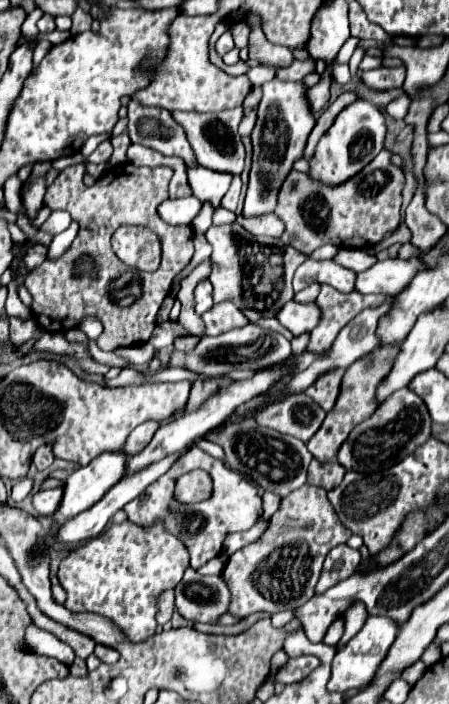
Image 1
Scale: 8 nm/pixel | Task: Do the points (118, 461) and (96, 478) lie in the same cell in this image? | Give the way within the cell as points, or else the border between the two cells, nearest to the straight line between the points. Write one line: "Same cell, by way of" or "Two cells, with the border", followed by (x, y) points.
Same cell, by way of (104, 465)

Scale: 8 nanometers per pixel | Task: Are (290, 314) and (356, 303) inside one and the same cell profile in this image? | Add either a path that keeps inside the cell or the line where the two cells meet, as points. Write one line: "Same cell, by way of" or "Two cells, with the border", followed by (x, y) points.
Two cells, with the border (309, 333), (315, 330), (316, 326), (319, 326), (321, 317), (323, 317), (323, 311), (320, 310), (316, 300)

